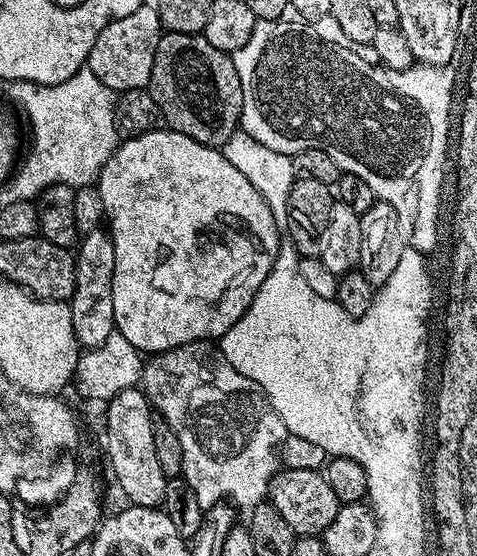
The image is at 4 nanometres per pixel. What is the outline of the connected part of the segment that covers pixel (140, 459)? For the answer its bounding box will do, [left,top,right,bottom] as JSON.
[106,387,168,507]

